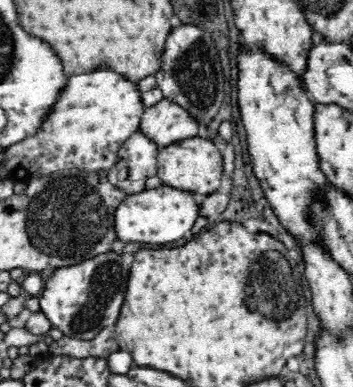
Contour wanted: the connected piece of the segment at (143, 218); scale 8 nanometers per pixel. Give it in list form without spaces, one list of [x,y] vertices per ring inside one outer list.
[[[162,184],[154,189],[127,195],[114,211],[114,227],[121,241],[133,241],[133,246],[135,241],[139,241],[139,246],[173,243],[185,235],[189,237],[195,219],[199,217],[199,207],[195,194]]]

